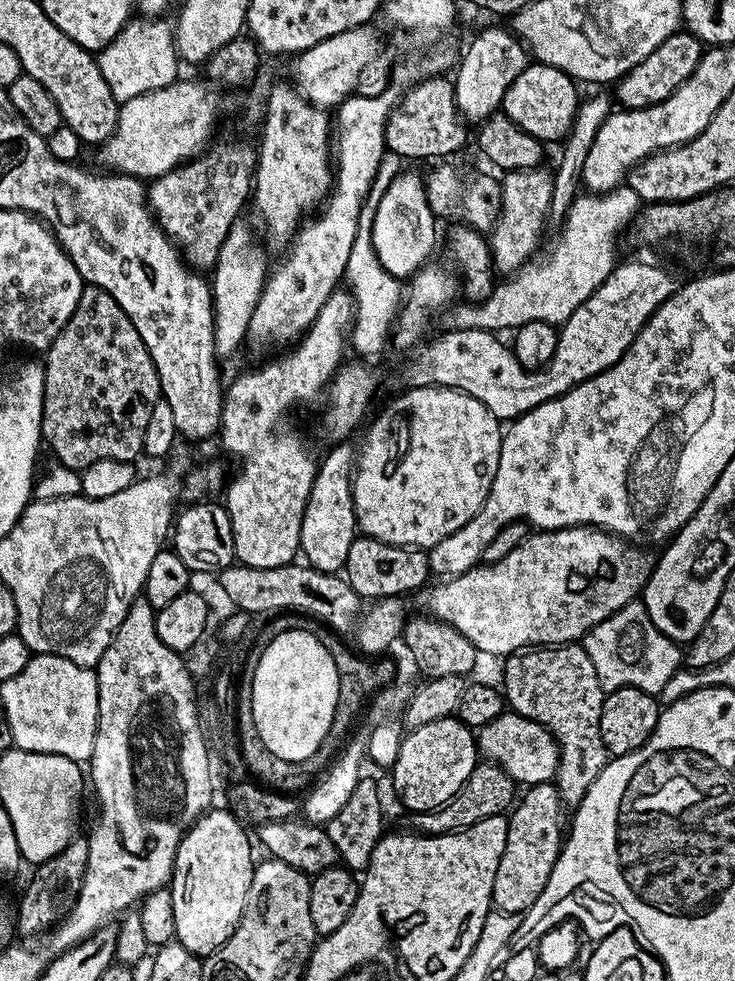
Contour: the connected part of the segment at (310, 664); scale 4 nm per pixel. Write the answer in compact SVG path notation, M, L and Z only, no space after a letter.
M307 627L286 630L262 650L262 658L251 669L252 682L252 717L254 726L270 754L279 760L289 760L304 764L320 751L322 742L330 730L330 722L334 722L336 703L338 702L338 682L341 669L336 668L336 660L332 652Z

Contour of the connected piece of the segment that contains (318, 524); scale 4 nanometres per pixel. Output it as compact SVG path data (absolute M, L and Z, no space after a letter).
M336 442L331 445L332 449L325 454L324 457L319 457L316 466L316 477L310 486L310 498L306 502L306 510L302 514L302 530L300 531L300 552L303 559L306 561L309 568L316 568L319 572L335 572L339 573L346 562L346 554L350 554L350 542L354 542L358 535L358 525L356 522L356 511L354 510L354 502L352 501L352 473L354 471L354 448L348 442Z

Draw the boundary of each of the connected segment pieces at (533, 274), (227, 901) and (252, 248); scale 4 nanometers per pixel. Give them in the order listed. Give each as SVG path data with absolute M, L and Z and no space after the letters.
M627 186L599 194L577 195L562 221L564 229L560 232L560 241L552 248L552 257L549 260L537 259L509 275L505 279L508 281L497 283L492 295L482 302L457 303L451 309L453 312L447 313L447 327L481 328L500 334L503 328L515 330L531 320L544 320L554 325L568 320L570 314L574 314L574 310L582 306L582 302L586 302L586 298L590 298L596 287L611 274L618 260L616 235L635 221L641 208L638 194Z
M213 807L199 816L184 833L176 851L170 881L175 943L186 946L186 950L201 958L217 952L230 934L234 934L248 904L254 867L252 844L244 833L245 825L231 811L221 808Z
M238 222L232 227L230 234L226 234L226 242L222 242L222 250L210 272L212 314L216 317L212 333L217 357L224 358L231 352L238 351L240 344L242 348L248 334L248 323L254 314L254 306L258 306L265 279L264 252L256 244L255 234L244 222Z

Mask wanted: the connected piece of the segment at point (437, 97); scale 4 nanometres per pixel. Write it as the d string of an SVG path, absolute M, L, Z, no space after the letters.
M447 75L421 80L405 92L408 93L405 96L403 93L392 105L384 127L384 147L393 157L405 156L408 160L428 160L431 156L452 158L467 140L469 143L470 132L464 129L465 121L456 108L456 85Z

